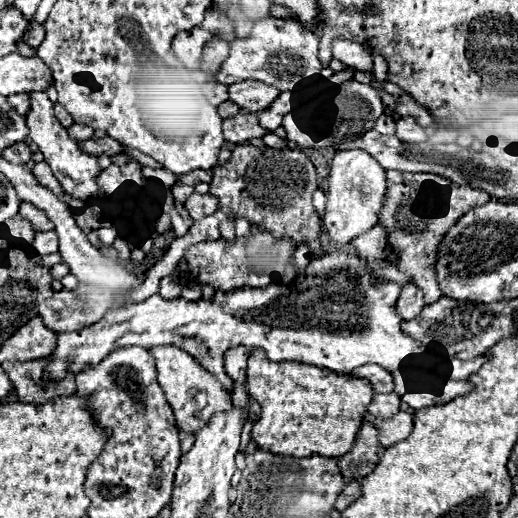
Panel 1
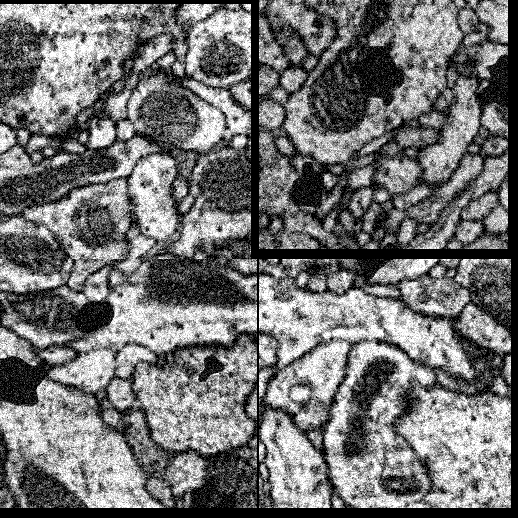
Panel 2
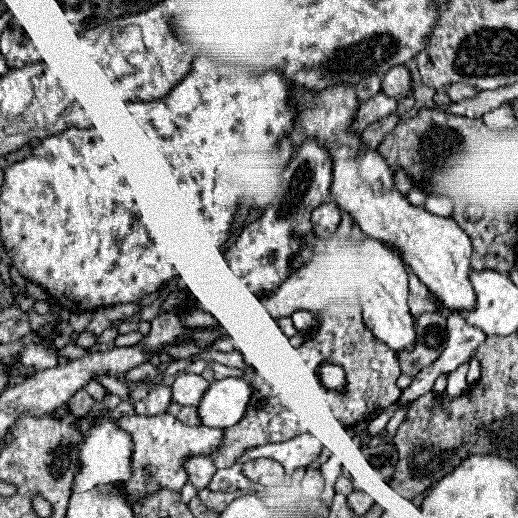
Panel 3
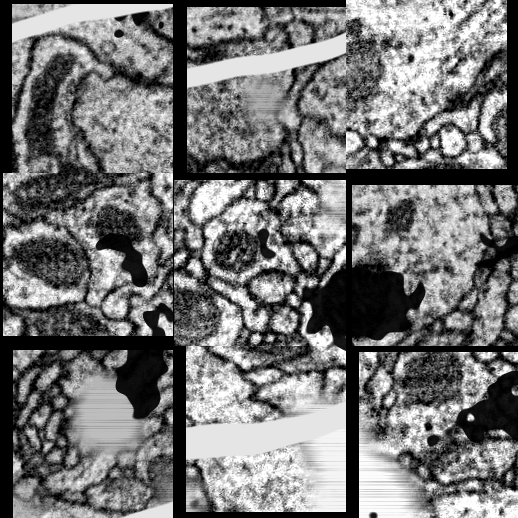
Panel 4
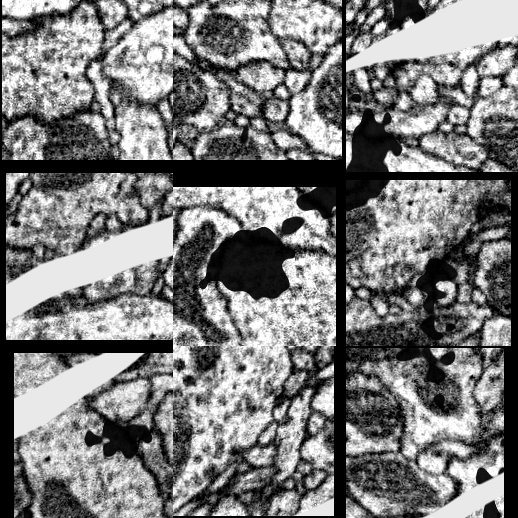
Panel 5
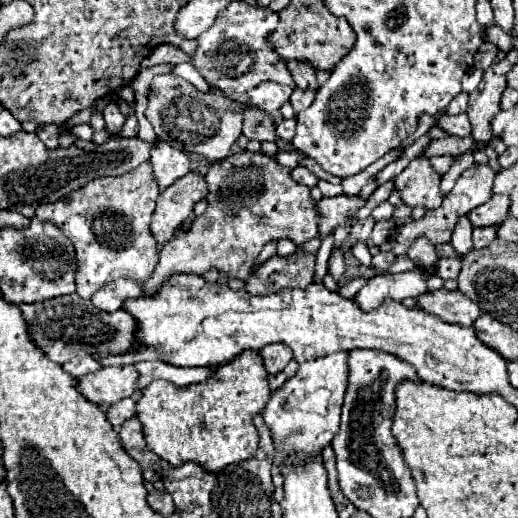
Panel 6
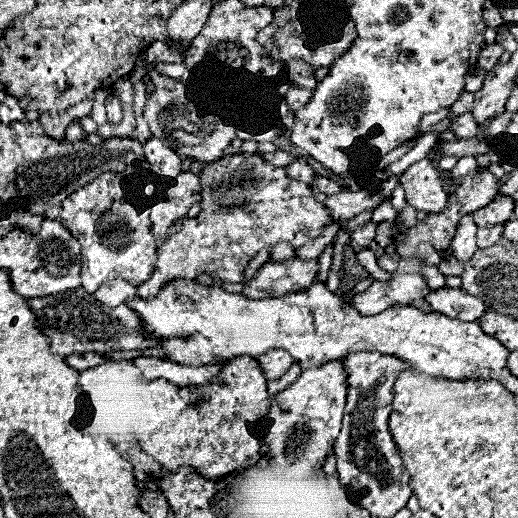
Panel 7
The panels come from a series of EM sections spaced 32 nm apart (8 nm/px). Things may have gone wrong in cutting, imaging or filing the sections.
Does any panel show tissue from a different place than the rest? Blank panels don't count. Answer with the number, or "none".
3

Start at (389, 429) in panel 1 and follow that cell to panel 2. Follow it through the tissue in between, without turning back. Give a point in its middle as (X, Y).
(113, 418)

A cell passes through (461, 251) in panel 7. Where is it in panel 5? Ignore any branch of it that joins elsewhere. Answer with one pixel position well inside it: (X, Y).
(470, 81)

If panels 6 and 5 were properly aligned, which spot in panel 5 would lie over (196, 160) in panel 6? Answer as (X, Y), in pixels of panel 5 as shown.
(184, 130)

